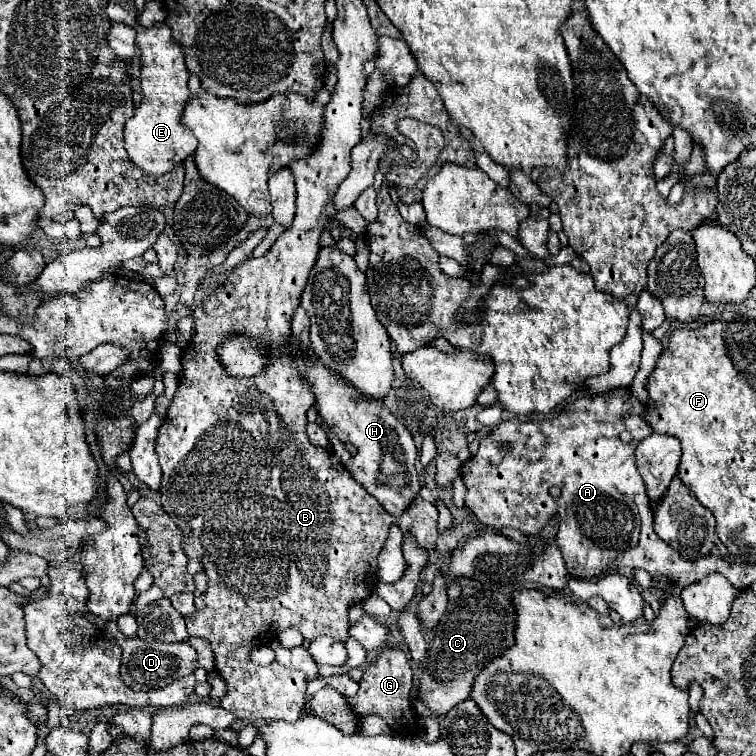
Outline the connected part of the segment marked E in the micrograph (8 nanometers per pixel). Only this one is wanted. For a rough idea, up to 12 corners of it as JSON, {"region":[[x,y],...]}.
{"region":[[110,2],[133,27],[144,100],[126,122],[126,152],[160,176],[196,152],[182,122],[190,100],[184,52],[160,22]]}

